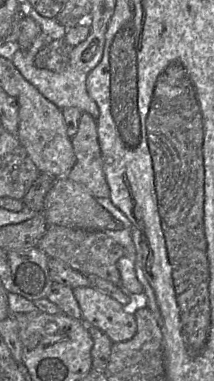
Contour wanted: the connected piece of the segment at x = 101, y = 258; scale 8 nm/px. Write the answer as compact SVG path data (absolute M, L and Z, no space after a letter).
M49 225L37 248L49 258L59 259L86 276L95 275L120 287L117 262L125 254L125 249L103 231Z

